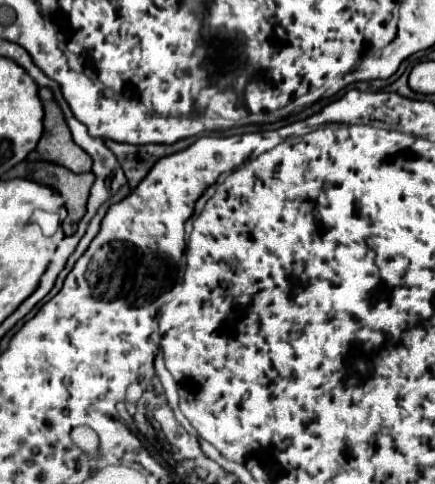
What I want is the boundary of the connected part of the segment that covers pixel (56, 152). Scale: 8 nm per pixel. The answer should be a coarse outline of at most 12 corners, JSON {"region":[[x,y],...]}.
{"region":[[48,87],[44,135],[28,159],[52,161],[74,173],[92,157],[74,143],[64,113]]}

